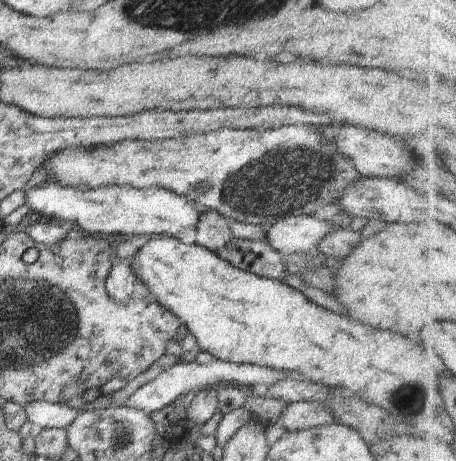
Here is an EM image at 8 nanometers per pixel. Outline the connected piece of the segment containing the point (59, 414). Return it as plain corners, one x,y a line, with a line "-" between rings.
45,401
31,402
23,407
28,421
37,425
41,430
45,428
66,429
81,410
69,407
64,403
50,403

